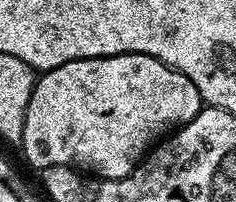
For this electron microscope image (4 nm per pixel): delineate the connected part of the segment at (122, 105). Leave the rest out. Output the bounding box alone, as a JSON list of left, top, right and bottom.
[20,53,204,179]

